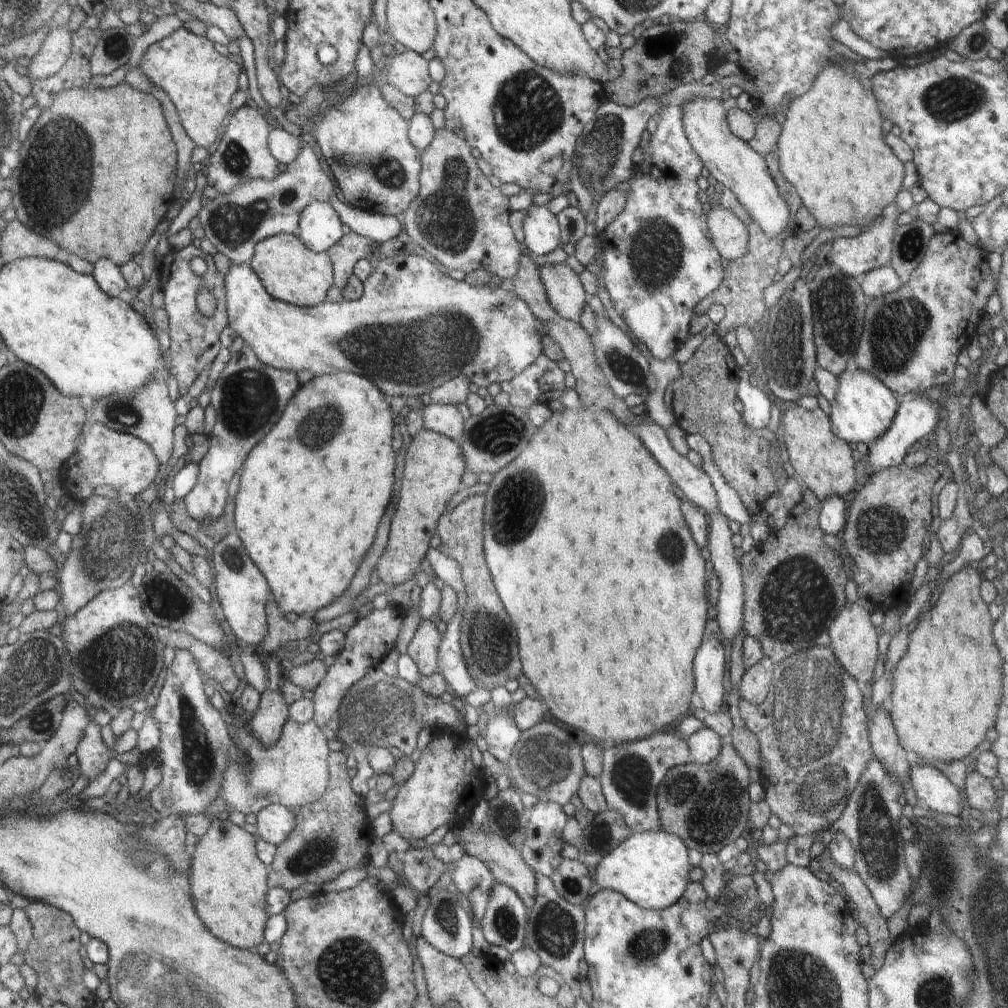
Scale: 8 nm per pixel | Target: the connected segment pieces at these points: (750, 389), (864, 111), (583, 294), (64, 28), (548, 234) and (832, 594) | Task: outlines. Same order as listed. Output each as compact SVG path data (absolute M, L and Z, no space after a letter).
M749 370L739 372L737 384L737 398L744 406L741 416L753 429L767 430L770 422L770 399L760 388L754 387L749 382Z
M830 64L808 92L792 99L781 126L776 152L782 175L796 187L802 204L816 218L817 224L826 228L858 226L864 229L882 217L886 206L898 202L898 194L906 190L906 162L902 162L902 158L894 154L894 146L886 142L889 126L887 118L882 116L874 89L837 64Z
M566 262L545 263L539 268L549 303L560 316L572 322L580 322L588 294L578 273Z
M64 24L46 34L39 52L28 66L27 80L48 78L66 64L73 49L73 32L74 30L69 29L68 24Z
M536 205L523 221L524 245L531 255L544 256L560 246L556 216L545 205Z
M808 488L805 489L805 497L794 508L789 510L789 520L781 529L772 529L769 539L766 542L757 542L756 546L750 552L744 553L739 559L739 566L741 568L741 577L743 578L743 632L744 634L755 638L761 644L761 649L766 657L773 659L774 662L788 660L792 654L796 652L804 652L812 647L830 647L831 638L829 635L829 628L835 619L835 616L847 604L844 587L849 578L842 566L842 558L838 552L828 547L822 539L823 530L819 525L819 510L820 504L817 499L812 497Z

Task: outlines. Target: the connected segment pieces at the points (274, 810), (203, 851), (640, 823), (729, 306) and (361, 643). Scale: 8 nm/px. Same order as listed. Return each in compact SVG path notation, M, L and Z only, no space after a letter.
M273 804L262 809L258 816L258 834L260 839L278 846L295 829L295 815L288 807Z
M223 815L212 820L204 835L198 837L188 832L184 841L191 860L189 882L194 888L194 902L198 902L202 922L206 922L222 942L249 950L255 950L264 940L268 920L266 868L258 858L254 837Z
M668 730L668 732L662 732L662 734L654 734L654 736L643 738L640 742L626 742L626 744L614 745L612 748L603 746L602 749L603 769L598 779L601 782L607 808L618 811L625 818L625 823L632 833L655 833L662 830L660 808L657 806L657 792L670 769L691 762L692 756L687 740L675 736L674 732Z
M730 189L724 190L722 198L718 197L718 204L724 208L734 210L734 214L745 223L749 231L748 252L744 257L729 262L726 270L724 270L724 280L720 282L716 290L710 292L710 298L708 294L706 295L706 301L712 301L710 299L715 298L716 303L712 302L712 305L720 303L725 308L724 318L714 327L714 333L721 338L727 329L732 328L735 330L742 325L746 325L752 331L755 331L756 328L752 324L756 324L764 316L764 312L766 312L762 292L764 292L766 286L770 286L770 282L774 282L776 268L778 268L778 258L784 256L782 242L792 235L790 233L782 234L782 236L778 237L767 235L762 230L762 227L750 216L744 205L739 200L736 200L736 197L737 195Z
M389 606L384 609L373 609L365 617L358 618L354 626L345 633L345 643L343 649L335 656L335 662L327 667L326 676L320 684L313 690L313 721L318 725L326 726L336 717L336 712L341 708L341 702L346 693L374 664L372 654L380 652L380 646L388 646L388 652L397 646L396 638L402 632L402 618L396 614Z

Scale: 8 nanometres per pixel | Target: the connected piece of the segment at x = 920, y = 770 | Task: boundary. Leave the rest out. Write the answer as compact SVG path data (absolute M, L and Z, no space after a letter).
M916 765L909 772L910 788L914 788L918 803L936 812L957 815L967 800L965 795L940 769Z

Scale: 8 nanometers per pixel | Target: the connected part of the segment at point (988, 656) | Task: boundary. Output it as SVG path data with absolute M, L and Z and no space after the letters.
M963 566L959 571L956 570L949 576L948 582L946 582L940 596L931 602L928 606L930 609L926 608L923 616L921 616L914 627L908 630L909 645L907 646L907 651L893 672L892 692L888 700L889 714L892 716L893 725L897 730L901 745L905 747L905 751L914 752L918 757L924 759L925 762L965 760L970 752L986 739L986 732L995 726L1003 695L1002 658L998 656L998 650L996 650L996 644L994 644L994 638L992 638L992 624L994 622L992 622L992 617L988 611L988 604L980 597L980 583L982 579L978 570L970 568L970 566Z

